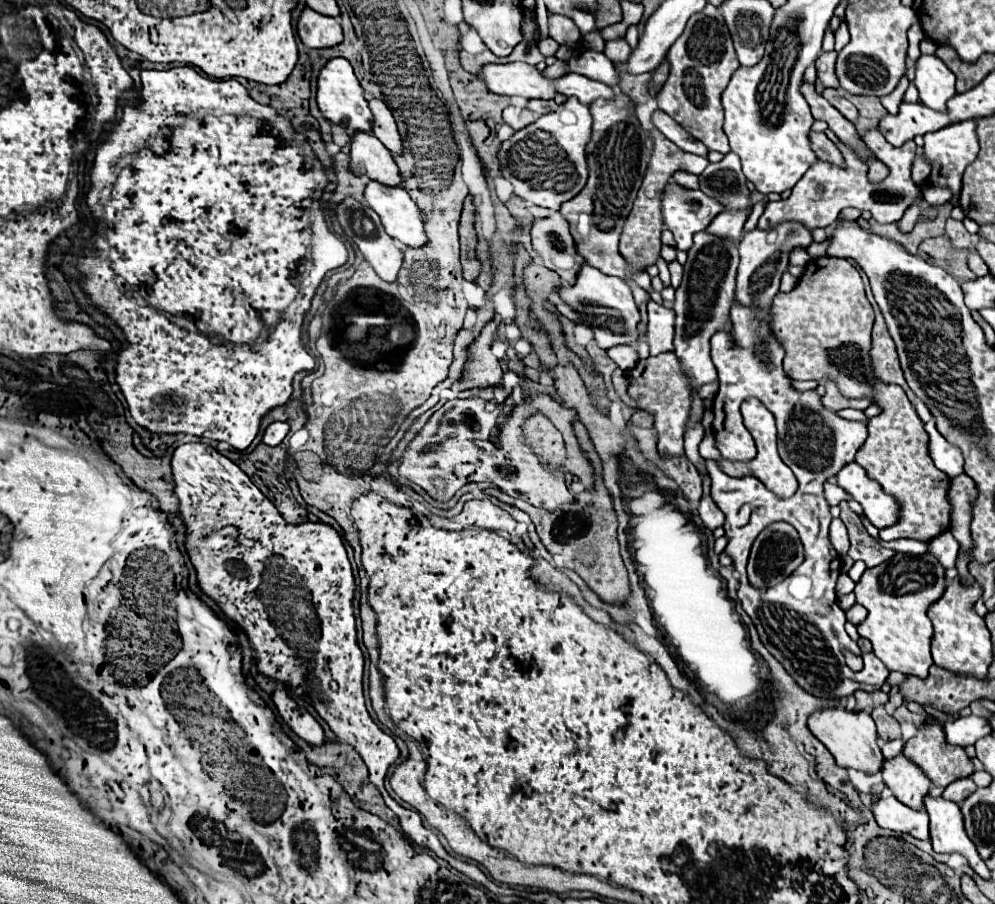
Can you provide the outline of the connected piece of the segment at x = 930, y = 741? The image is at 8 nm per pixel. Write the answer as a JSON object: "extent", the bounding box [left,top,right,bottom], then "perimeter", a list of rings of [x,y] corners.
{"extent":[904,717,974,787],"perimeter":[[[926,717],[924,723],[918,727],[918,733],[906,741],[904,755],[908,759],[912,759],[930,777],[930,781],[934,785],[940,785],[940,787],[948,787],[952,781],[974,773],[974,765],[972,765],[970,757],[966,755],[966,751],[962,747],[954,747],[954,745],[946,743],[942,723],[936,719],[930,719],[930,717]]]}

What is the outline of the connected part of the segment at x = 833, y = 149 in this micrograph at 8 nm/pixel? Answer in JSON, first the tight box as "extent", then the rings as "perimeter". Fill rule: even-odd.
{"extent":[810,131,842,163],"perimeter":[[[810,131],[810,143],[814,147],[814,153],[818,159],[822,161],[830,161],[830,163],[842,163],[842,153],[838,151],[838,147],[824,135],[824,133],[816,133]]]}

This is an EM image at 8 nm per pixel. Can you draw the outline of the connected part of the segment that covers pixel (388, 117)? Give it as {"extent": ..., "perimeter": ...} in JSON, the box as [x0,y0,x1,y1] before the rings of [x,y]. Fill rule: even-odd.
{"extent":[370,99,402,155],"perimeter":[[[372,99],[370,109],[374,115],[374,135],[384,143],[386,149],[390,149],[394,155],[402,155],[402,139],[396,127],[396,121],[392,117],[392,111],[386,107],[384,101]]]}

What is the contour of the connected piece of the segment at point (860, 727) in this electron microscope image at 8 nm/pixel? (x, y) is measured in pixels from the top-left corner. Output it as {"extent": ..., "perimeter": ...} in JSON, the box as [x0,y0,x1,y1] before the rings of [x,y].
{"extent":[806,707,882,775],"perimeter":[[[830,707],[830,709],[818,709],[810,715],[806,721],[810,733],[824,743],[824,747],[832,753],[836,763],[846,769],[858,769],[868,775],[874,775],[882,769],[882,751],[876,743],[876,725],[872,717],[866,711],[846,711],[844,707]]]}

